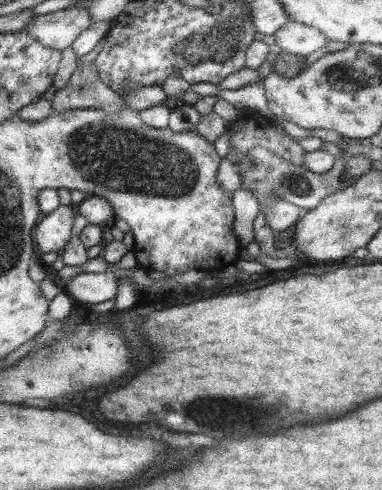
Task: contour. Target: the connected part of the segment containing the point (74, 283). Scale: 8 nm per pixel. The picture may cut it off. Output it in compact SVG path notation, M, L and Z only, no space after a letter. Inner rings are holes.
M109 269L100 273L84 272L64 279L63 291L67 292L75 302L101 304L113 299L116 293L117 278Z

